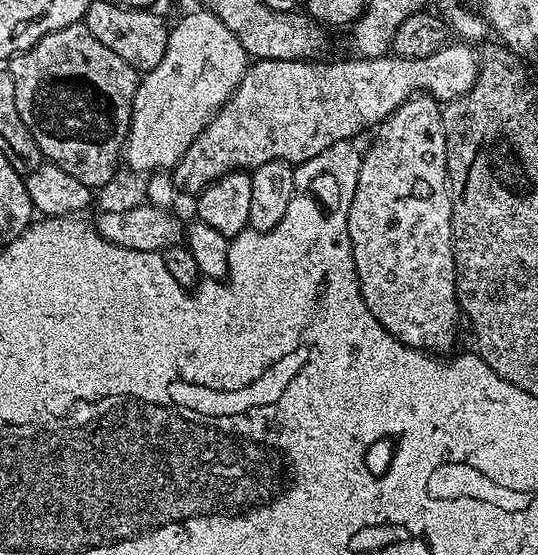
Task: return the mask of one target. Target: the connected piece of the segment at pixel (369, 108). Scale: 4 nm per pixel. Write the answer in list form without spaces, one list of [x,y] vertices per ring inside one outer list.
[[[450,43],[442,51],[434,51],[426,59],[406,59],[395,55],[366,57],[356,61],[322,61],[323,59],[300,61],[253,60],[244,77],[236,85],[230,100],[216,112],[210,123],[190,143],[186,155],[171,170],[173,183],[181,194],[200,194],[206,186],[222,175],[237,171],[251,171],[262,167],[262,163],[287,161],[295,167],[301,161],[322,155],[326,147],[339,141],[355,138],[363,129],[371,130],[386,120],[404,101],[417,95],[427,95],[441,103],[447,103],[466,95],[474,87],[480,70],[478,53],[471,44]]]

